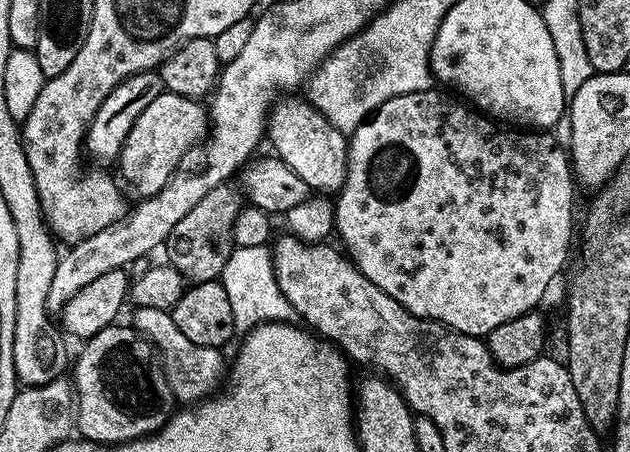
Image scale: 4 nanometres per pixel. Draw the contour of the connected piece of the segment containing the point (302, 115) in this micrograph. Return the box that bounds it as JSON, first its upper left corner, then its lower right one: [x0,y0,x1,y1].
[266,95,348,195]

